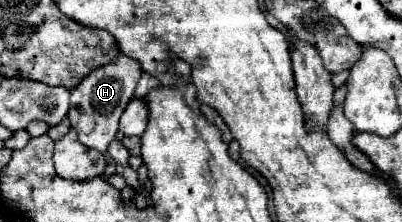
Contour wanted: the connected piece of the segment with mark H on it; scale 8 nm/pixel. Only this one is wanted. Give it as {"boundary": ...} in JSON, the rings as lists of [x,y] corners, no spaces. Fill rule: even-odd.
{"boundary":[[[120,55],[116,61],[90,71],[90,75],[86,75],[86,79],[82,79],[82,83],[74,87],[74,91],[70,91],[72,97],[70,97],[68,117],[72,127],[78,131],[78,139],[86,147],[102,153],[108,151],[108,145],[116,139],[116,133],[118,133],[118,119],[134,93],[140,73],[142,73],[142,67],[136,59]]]}

